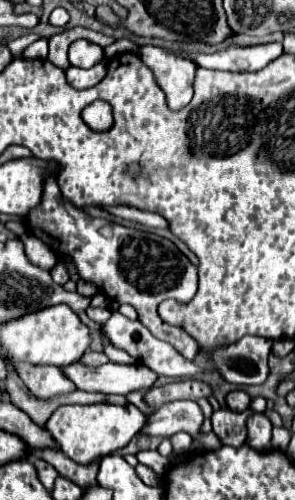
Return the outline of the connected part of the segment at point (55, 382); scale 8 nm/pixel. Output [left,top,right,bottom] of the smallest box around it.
[17,363,77,399]

